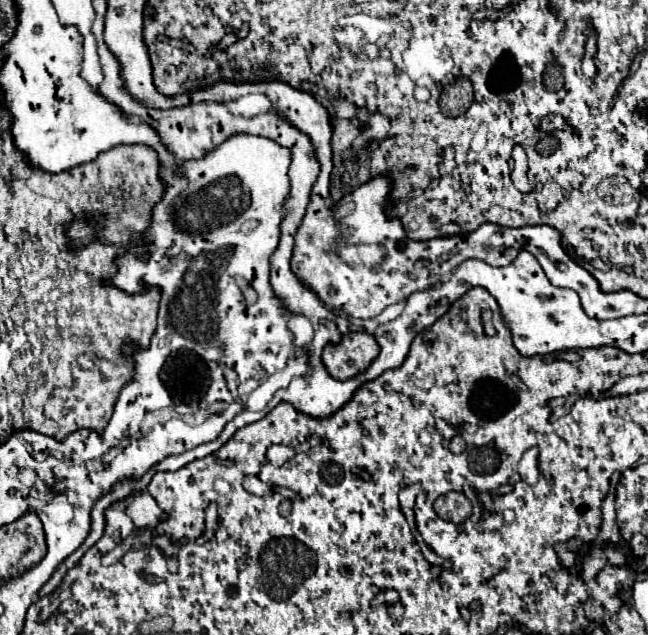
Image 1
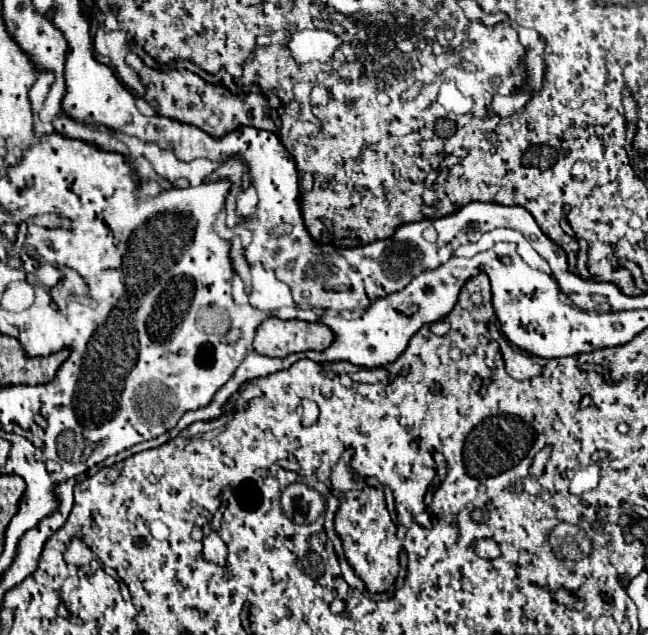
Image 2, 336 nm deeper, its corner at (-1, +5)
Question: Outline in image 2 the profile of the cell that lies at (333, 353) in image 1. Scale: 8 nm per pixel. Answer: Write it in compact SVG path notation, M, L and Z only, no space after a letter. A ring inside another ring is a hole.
M269 316L255 330L253 348L257 354L285 358L293 352L325 350L333 342L333 332L323 324L303 320L279 320Z

